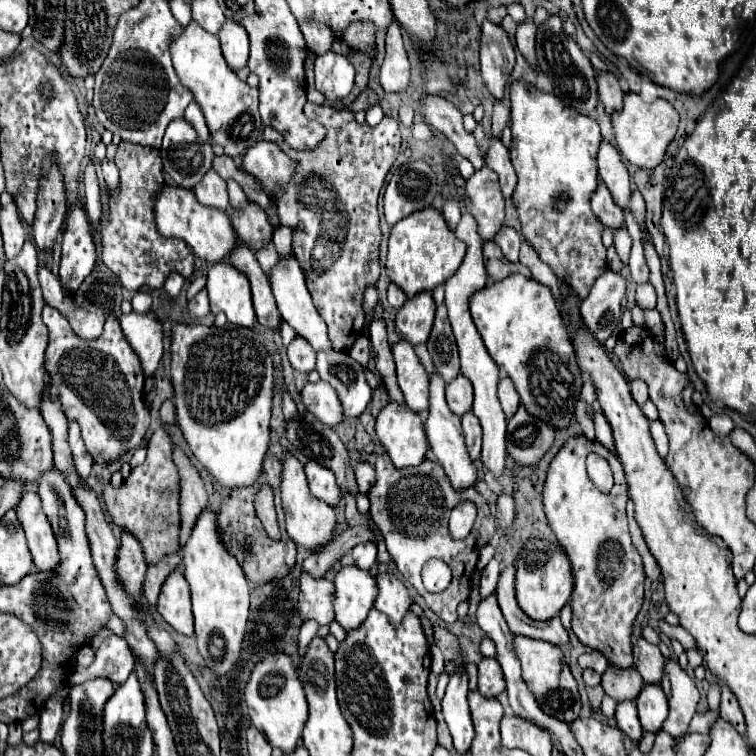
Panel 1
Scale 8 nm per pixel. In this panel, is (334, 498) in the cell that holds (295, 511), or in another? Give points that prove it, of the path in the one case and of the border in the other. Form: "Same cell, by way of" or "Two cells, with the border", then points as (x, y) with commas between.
Two cells, with the border (304, 461), (304, 473), (306, 474), (310, 493), (334, 508)

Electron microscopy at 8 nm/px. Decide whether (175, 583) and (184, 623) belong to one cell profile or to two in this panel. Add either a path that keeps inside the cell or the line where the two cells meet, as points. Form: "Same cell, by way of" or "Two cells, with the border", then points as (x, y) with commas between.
Same cell, by way of (180, 604)

